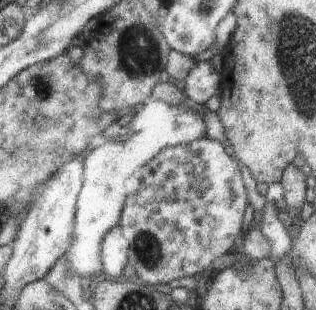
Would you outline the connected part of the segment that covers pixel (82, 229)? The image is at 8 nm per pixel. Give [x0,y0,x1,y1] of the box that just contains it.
[64,99,207,286]

